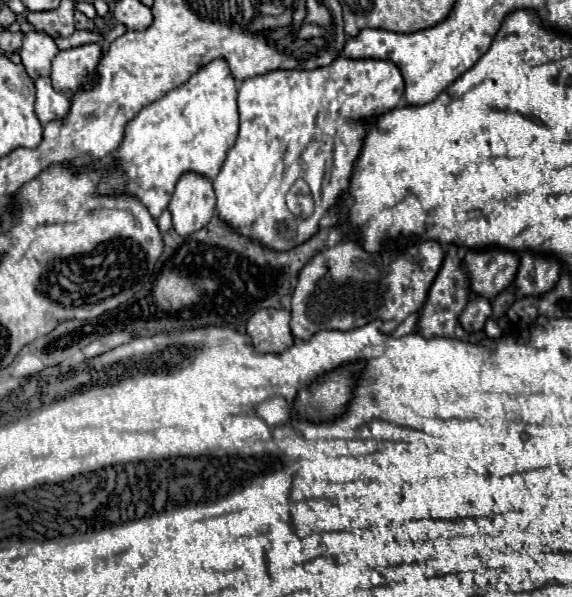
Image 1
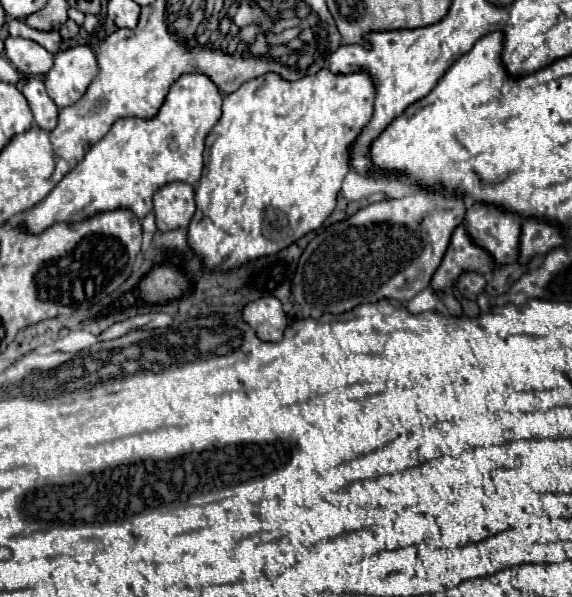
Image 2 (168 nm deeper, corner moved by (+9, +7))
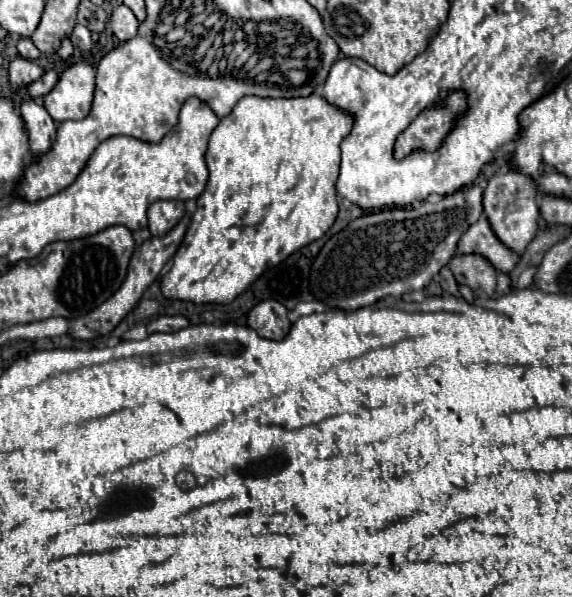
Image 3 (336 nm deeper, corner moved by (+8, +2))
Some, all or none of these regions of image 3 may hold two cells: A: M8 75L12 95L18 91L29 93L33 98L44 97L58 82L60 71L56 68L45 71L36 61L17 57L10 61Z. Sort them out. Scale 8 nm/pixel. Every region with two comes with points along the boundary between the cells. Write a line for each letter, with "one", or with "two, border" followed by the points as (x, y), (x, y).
A: two, border (45, 71), (34, 80), (23, 90)

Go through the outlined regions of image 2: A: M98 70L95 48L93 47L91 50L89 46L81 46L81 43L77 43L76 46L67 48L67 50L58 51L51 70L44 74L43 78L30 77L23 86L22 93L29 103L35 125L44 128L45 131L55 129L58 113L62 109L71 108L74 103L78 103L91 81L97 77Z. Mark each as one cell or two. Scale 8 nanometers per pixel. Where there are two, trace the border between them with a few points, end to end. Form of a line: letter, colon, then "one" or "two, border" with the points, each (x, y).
A: two, border (43, 78), (46, 93), (60, 110)

